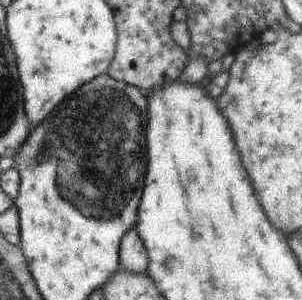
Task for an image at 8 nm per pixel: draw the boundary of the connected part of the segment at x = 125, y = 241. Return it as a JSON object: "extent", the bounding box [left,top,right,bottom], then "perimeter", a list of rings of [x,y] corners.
{"extent":[119,226,149,274],"perimeter":[[[135,226],[121,240],[119,248],[120,268],[136,274],[146,274],[149,258]]]}

